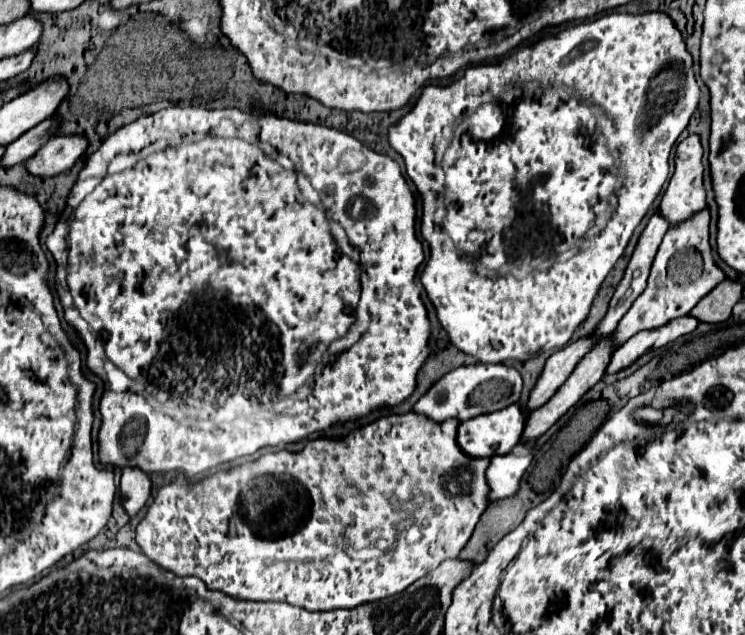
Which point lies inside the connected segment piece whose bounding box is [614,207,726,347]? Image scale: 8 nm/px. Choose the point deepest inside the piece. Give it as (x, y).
(684, 270)

